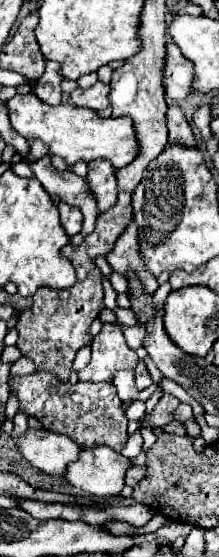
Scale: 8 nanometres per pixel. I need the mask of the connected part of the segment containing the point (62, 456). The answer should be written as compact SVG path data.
M26 429L16 445L30 465L48 475L64 475L66 465L80 455L80 447L70 437L46 429Z

